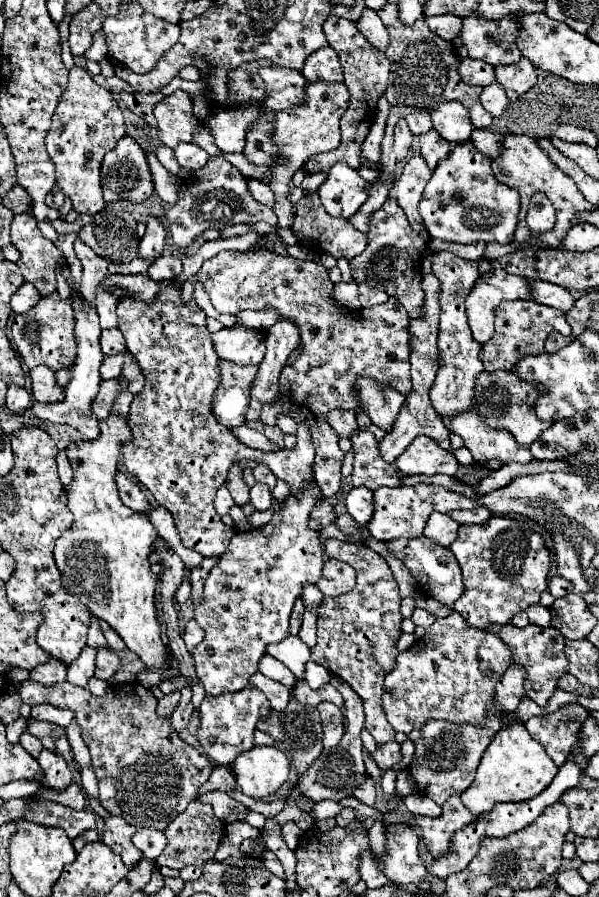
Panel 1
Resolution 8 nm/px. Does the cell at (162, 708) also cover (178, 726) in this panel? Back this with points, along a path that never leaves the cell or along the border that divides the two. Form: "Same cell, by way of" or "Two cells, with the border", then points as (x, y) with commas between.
Two cells, with the border (169, 719), (171, 718), (171, 715), (175, 712), (175, 709), (179, 704), (180, 691)

